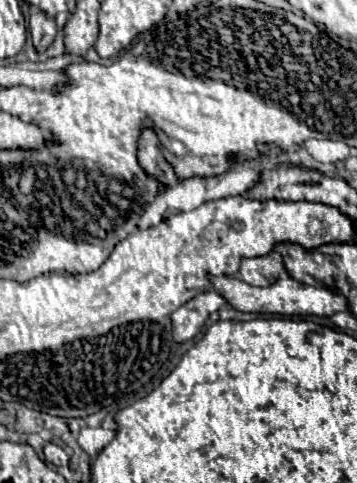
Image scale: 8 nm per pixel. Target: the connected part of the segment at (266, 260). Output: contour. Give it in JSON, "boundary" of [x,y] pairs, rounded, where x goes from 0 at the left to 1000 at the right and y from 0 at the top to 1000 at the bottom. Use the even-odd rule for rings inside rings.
{"boundary":[[[756,526],[683,534],[672,547],[672,576],[700,592],[756,592],[779,580],[790,559],[796,559],[796,547]]]}

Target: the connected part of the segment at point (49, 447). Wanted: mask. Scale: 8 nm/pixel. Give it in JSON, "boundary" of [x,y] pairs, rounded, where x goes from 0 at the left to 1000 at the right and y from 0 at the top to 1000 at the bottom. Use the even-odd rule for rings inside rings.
{"boundary":[[[134,915],[129,923],[123,923],[123,948],[134,952],[134,957],[146,957],[151,965],[185,965],[190,961],[190,940],[168,928],[168,923],[157,923],[157,919],[146,919],[146,915]]]}

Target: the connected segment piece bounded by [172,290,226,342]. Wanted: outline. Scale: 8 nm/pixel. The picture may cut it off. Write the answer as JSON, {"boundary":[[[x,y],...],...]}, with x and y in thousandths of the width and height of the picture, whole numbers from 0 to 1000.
{"boundary":[[[599,600],[560,605],[538,621],[510,629],[493,646],[482,646],[487,704],[521,708],[521,704],[543,700],[566,683],[583,654],[611,646],[611,638],[622,638],[622,629],[633,629],[633,621]]]}

